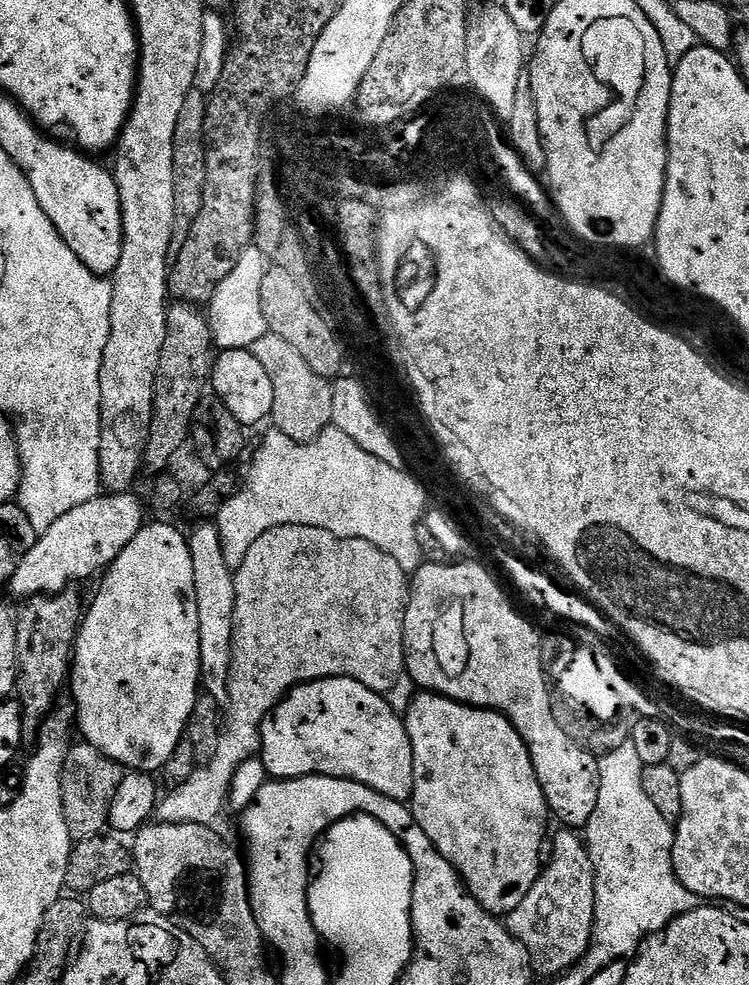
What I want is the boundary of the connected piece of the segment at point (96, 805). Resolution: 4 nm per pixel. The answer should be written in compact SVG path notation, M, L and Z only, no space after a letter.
M76 742L68 749L60 781L66 830L70 830L73 841L94 839L109 827L110 806L114 802L114 794L118 794L118 786L125 771L124 767L106 758L106 754L102 754L102 750L98 750L93 744Z

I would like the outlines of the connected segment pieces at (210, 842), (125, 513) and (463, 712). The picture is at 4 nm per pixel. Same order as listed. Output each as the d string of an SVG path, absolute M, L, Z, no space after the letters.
M149 822L135 833L134 840L136 845L131 845L131 854L134 861L134 875L142 882L142 886L146 886L146 894L151 911L160 912L166 917L171 917L172 912L176 912L180 908L180 904L176 901L176 891L180 888L180 880L184 880L187 876L192 876L195 872L205 872L211 874L218 871L218 866L224 866L222 860L228 858L228 864L234 862L234 853L237 851L233 845L228 845L218 833L215 827L207 824L161 824L159 822Z
M131 491L101 494L62 514L50 530L40 533L39 542L19 557L10 592L19 598L50 596L71 589L75 580L103 573L146 523L145 505L132 495Z
M417 691L412 696L412 704L409 710L402 716L410 746L414 750L414 790L410 807L416 824L422 830L426 830L426 838L430 838L432 845L446 858L455 868L460 879L464 881L465 888L477 900L484 909L497 918L507 917L509 912L514 911L530 894L534 882L540 876L542 865L538 850L542 847L542 842L549 835L548 820L550 813L548 803L542 794L542 786L538 782L538 774L534 774L534 762L530 758L528 748L524 744L523 738L514 730L514 726L508 721L502 713L498 711L489 711L486 708L471 708L469 704L460 704L456 700L451 700L448 696L440 696L436 692Z

